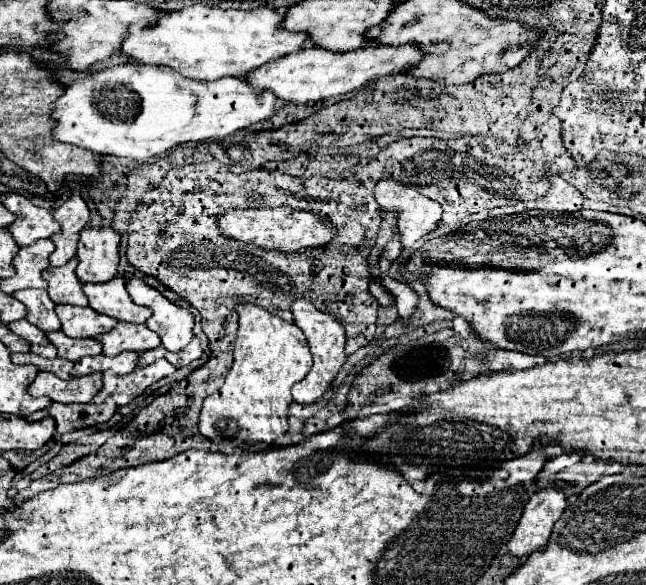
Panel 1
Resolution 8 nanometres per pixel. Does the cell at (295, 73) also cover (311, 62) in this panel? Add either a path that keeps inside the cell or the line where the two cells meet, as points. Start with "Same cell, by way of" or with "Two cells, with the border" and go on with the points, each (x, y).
Same cell, by way of (298, 63)

